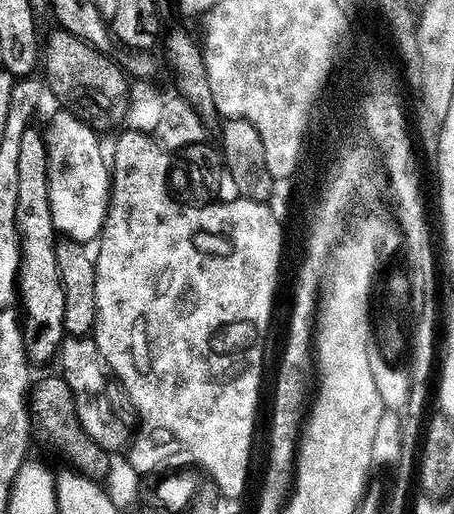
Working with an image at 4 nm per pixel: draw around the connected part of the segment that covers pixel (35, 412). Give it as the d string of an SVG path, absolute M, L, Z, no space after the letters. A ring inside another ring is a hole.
M56 376L45 377L38 385L36 382L32 386L27 397L32 420L35 422L36 428L38 425L53 440L54 447L70 461L68 464L74 470L93 481L104 482L111 464L110 454L106 453L103 447L99 447L95 443L95 439L91 439L91 435L87 435L87 431L83 431L73 392L64 376Z

